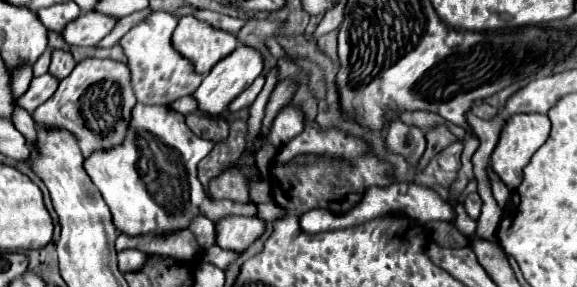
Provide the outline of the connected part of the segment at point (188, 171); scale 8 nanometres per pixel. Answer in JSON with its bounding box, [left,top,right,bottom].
[84,102,256,236]

